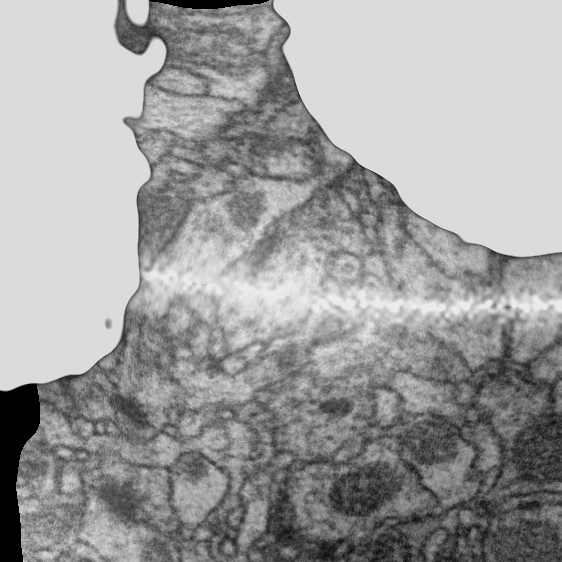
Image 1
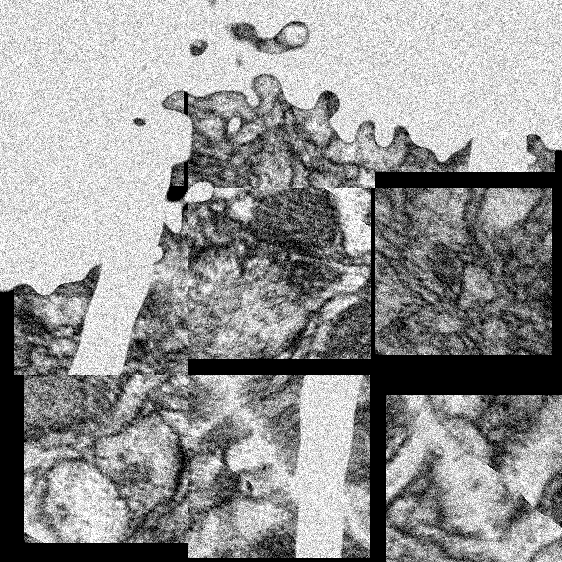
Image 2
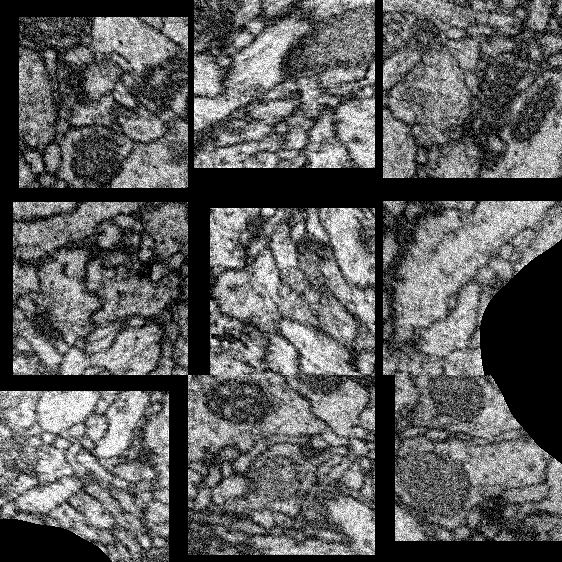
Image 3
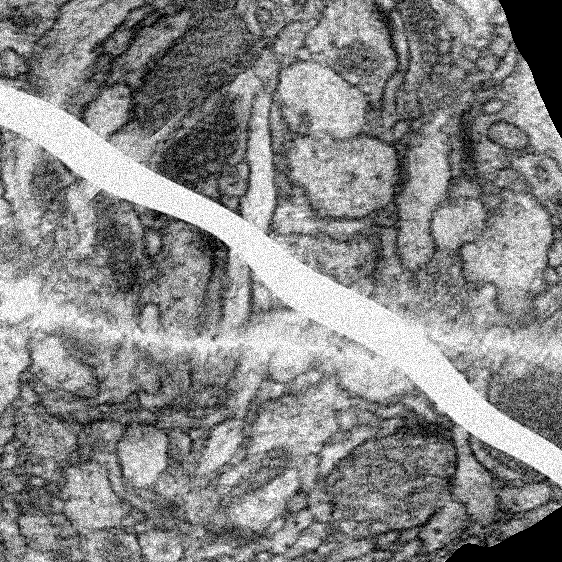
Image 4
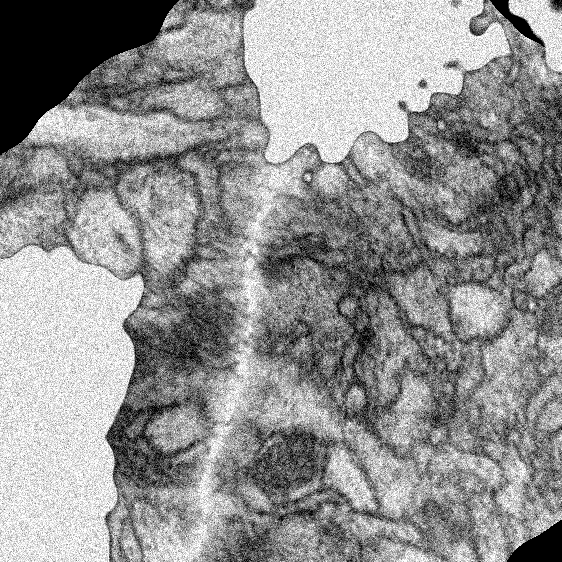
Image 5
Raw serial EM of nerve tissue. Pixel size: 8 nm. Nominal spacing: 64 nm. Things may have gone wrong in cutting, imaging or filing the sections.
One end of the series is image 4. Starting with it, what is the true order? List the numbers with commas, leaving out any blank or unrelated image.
4, 2, 5, 3, 1

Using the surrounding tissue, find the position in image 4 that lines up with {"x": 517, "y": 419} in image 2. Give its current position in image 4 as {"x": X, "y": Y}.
{"x": 409, "y": 110}

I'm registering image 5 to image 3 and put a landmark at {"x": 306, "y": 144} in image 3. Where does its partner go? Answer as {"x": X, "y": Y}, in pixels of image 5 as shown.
{"x": 179, "y": 276}

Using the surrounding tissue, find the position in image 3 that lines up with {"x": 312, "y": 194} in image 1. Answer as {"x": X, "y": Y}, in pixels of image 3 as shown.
{"x": 230, "y": 110}

